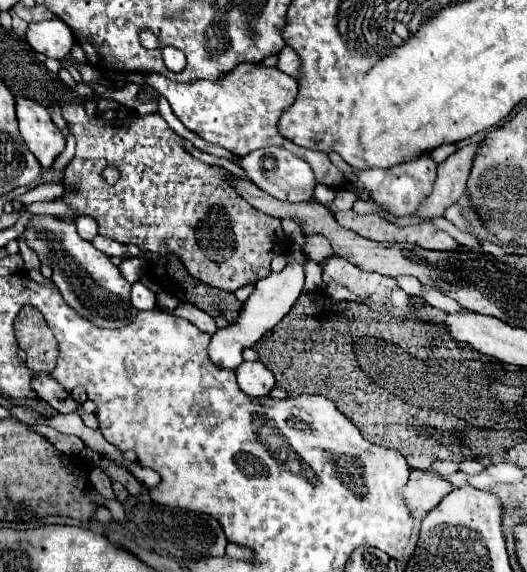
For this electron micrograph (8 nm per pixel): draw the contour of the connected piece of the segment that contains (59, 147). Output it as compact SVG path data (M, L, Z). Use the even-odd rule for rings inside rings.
M17 98L17 118L19 132L25 144L31 148L33 156L39 160L41 168L51 168L65 150L65 136L51 122L47 108L33 100Z

